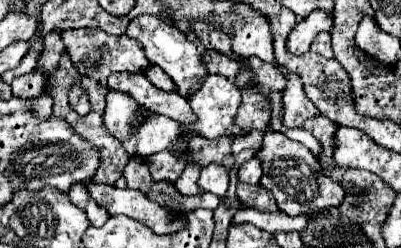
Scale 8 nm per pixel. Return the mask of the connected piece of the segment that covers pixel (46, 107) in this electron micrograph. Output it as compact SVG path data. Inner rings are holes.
M39 95L33 99L33 113L37 115L37 119L49 119L49 115L53 113L53 99L49 99L49 95Z

